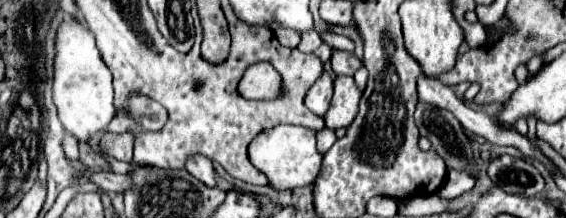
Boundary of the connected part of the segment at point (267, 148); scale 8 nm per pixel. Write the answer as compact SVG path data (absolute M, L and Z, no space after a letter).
M277 125L275 129L259 133L249 145L249 159L259 171L267 173L269 183L275 189L295 189L301 185L311 185L323 163L323 155L315 145L315 131L297 125Z

